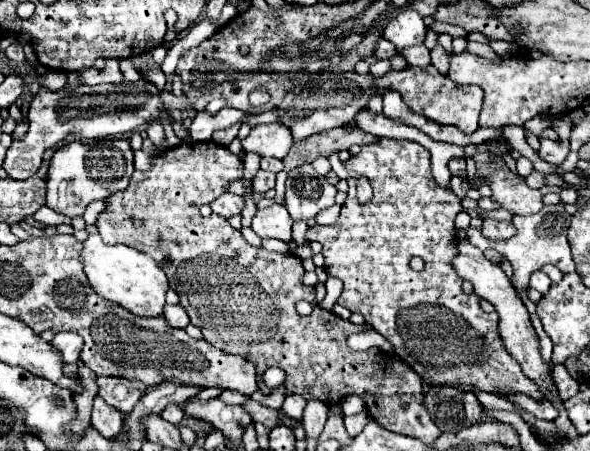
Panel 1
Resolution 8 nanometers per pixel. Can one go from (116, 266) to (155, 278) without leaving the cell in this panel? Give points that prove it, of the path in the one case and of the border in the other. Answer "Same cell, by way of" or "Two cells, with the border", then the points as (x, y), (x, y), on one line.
Same cell, by way of (134, 277)

